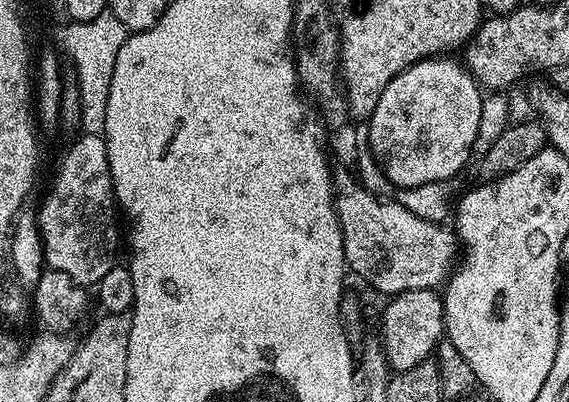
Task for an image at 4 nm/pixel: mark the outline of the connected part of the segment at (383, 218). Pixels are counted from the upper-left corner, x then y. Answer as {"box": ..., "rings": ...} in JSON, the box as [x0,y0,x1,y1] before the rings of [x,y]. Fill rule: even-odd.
{"box":[332,168,458,297],"rings":[[[335,168],[332,171],[332,189],[336,201],[336,216],[342,229],[344,262],[347,270],[352,271],[364,283],[369,283],[384,297],[401,295],[407,291],[439,288],[447,280],[458,259],[458,240],[455,230],[439,223],[431,223],[413,213],[407,205],[381,197],[375,191],[368,191],[355,174],[346,168]]]}

